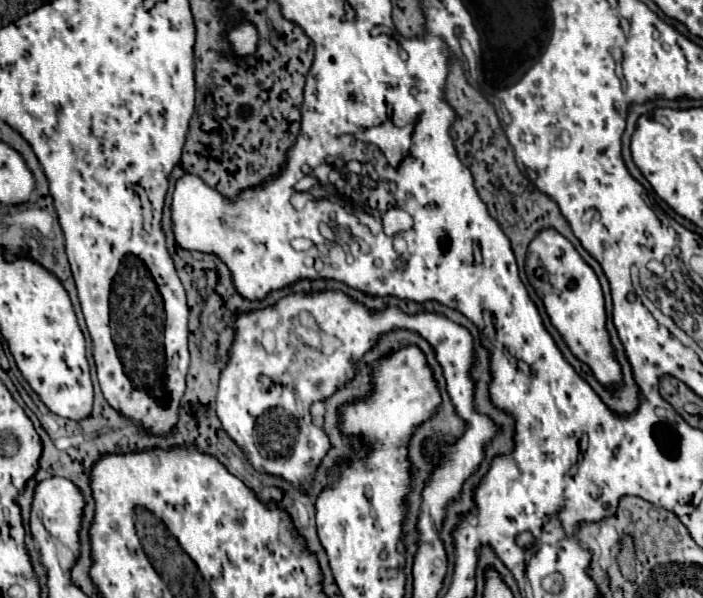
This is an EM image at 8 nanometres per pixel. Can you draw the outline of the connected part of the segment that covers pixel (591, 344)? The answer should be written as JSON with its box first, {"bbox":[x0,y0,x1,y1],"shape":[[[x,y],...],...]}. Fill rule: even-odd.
{"bbox":[529,228,621,384],"shape":[[[553,228],[539,232],[535,240],[529,244],[529,250],[539,254],[543,262],[543,268],[537,270],[537,276],[545,274],[549,284],[555,288],[553,292],[543,294],[543,304],[553,326],[563,334],[571,352],[581,362],[589,364],[589,368],[601,384],[621,384],[621,368],[613,356],[609,334],[605,330],[605,300],[595,272],[583,262],[573,244]]]}

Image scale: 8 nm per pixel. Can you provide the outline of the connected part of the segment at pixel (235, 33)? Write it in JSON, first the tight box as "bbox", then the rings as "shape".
{"bbox":[229,22,257,56],"shape":[[[243,22],[239,28],[233,28],[229,32],[229,42],[233,46],[233,52],[239,56],[247,56],[255,52],[257,46],[257,30],[251,22]]]}

